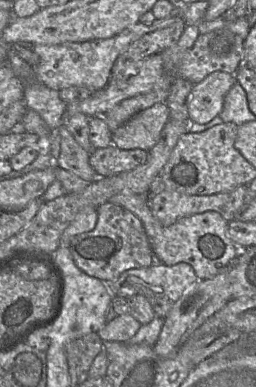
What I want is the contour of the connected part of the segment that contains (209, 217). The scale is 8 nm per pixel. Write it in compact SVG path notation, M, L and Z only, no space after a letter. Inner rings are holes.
M116 194L108 202L128 209L141 221L157 262L167 266L180 262L188 263L194 269L198 280L210 279L217 275L236 260L240 251L227 235L228 222L217 212L194 214L164 226L153 215L146 195Z

